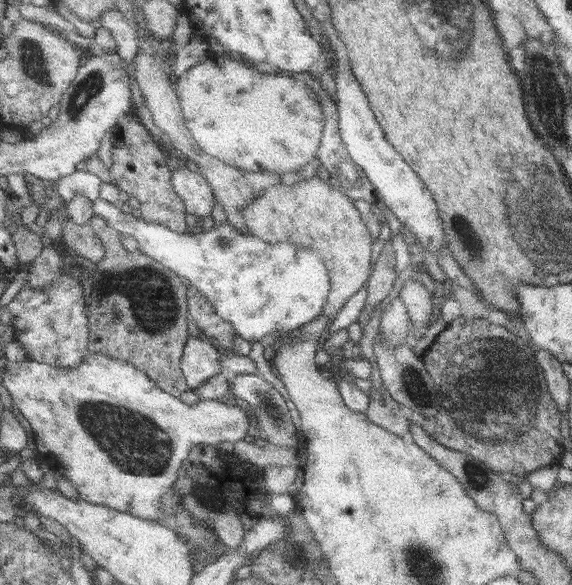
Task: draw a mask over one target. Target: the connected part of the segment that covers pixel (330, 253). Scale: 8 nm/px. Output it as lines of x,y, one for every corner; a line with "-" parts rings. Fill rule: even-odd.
319,176
301,179
294,185
276,184
263,189
257,199
251,201
243,216
251,233
268,243
295,241
325,256
331,269
333,291
322,317
334,321
339,311
363,286
370,286
370,280
377,264
373,264
375,236
367,226
357,200
331,182

